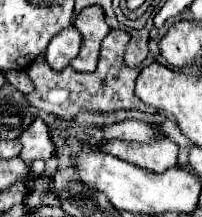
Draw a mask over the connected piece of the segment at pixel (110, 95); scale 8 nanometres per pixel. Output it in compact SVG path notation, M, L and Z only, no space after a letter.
M168 19L166 25L162 29L158 29L158 37L150 41L148 57L136 69L130 69L130 67L124 65L122 57L124 57L126 45L128 45L128 33L122 31L122 29L110 31L108 37L104 37L101 43L98 66L94 73L80 73L80 71L72 69L70 65L66 69L62 69L62 71L54 71L46 63L44 55L40 55L26 69L26 73L28 73L28 77L32 79L32 85L34 85L32 93L26 95L28 103L32 107L44 111L44 113L50 113L50 115L56 115L56 117L68 119L68 121L72 121L80 111L110 113L110 111L118 111L118 109L138 109L138 111L144 111L144 113L158 113L156 109L146 107L146 103L142 103L138 97L134 97L134 81L140 75L142 67L146 67L150 63L162 63L162 65L170 67L166 63L166 59L160 55L160 49L158 49L158 39L168 31L170 23L174 23L174 19Z

